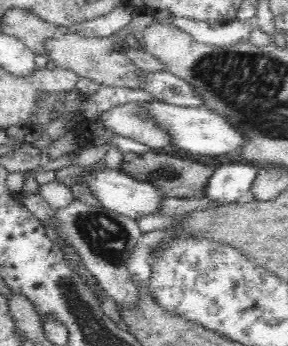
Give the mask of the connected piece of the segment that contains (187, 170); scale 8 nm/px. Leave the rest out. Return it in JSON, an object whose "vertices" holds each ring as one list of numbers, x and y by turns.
{"vertices":[[148,151,142,154,140,163,128,165,128,173,138,182,148,181,154,185,165,195,165,197,178,198,199,198,205,196,205,188,209,177,215,172,209,166,191,162,191,160,183,160,183,158,174,158,171,154,156,154,156,152]]}

